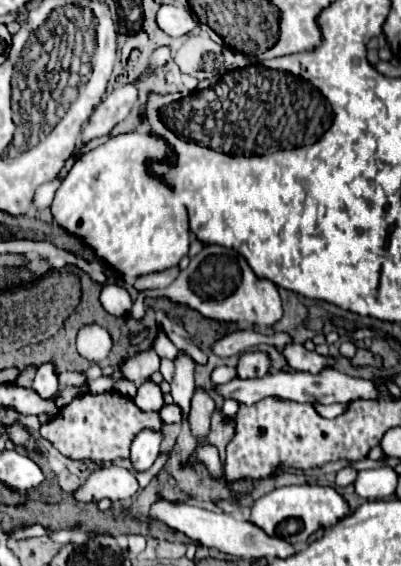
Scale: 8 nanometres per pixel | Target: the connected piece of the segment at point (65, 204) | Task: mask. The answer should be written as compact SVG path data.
M154 132L118 134L74 162L50 206L62 228L80 236L124 278L178 266L190 246L186 208L176 202L172 188L150 170L152 162L176 164L176 152L162 136Z

